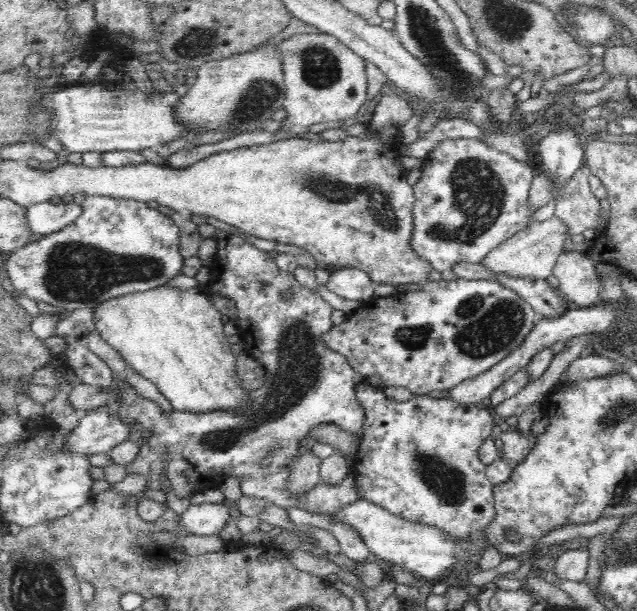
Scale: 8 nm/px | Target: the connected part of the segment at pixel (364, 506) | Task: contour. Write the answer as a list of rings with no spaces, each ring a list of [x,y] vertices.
[[[364,499],[330,515],[343,519],[362,534],[372,557],[396,563],[425,581],[445,575],[452,566],[460,563],[478,565],[487,550],[488,542],[484,536],[480,536],[480,539],[450,536],[444,529],[401,519],[380,505]]]

